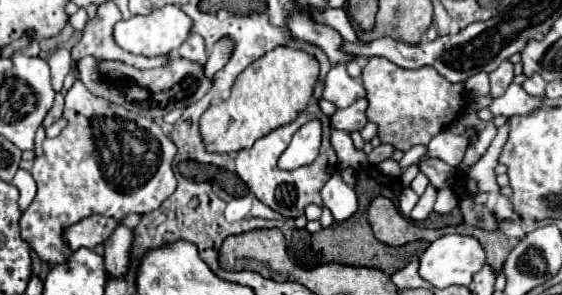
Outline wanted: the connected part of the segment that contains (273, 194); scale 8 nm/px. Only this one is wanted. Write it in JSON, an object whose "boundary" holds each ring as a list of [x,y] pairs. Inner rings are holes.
{"boundary":[[[310,101],[308,107],[298,115],[298,119],[290,125],[278,127],[274,131],[270,131],[266,137],[262,137],[260,141],[256,141],[250,149],[242,149],[236,153],[236,175],[248,185],[248,189],[256,195],[256,199],[260,199],[264,205],[268,205],[270,209],[274,209],[276,213],[280,213],[286,219],[296,219],[300,215],[304,215],[306,205],[314,203],[318,207],[322,207],[322,197],[320,197],[320,189],[324,187],[324,183],[328,181],[328,177],[332,177],[332,173],[338,171],[338,161],[336,161],[336,153],[334,147],[330,143],[330,119],[322,113],[320,105],[316,101]],[[318,119],[322,123],[322,147],[320,147],[320,155],[316,157],[316,161],[312,165],[294,169],[294,171],[280,171],[276,167],[276,159],[282,155],[282,151],[286,149],[286,145],[290,143],[292,135],[296,133],[296,129],[300,129],[304,123]]]}

